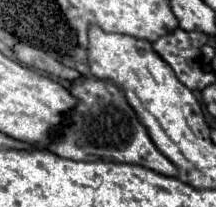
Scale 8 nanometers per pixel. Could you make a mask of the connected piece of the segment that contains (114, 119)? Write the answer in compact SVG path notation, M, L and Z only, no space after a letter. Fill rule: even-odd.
M81 77L73 81L71 93L79 99L75 109L69 113L69 121L63 123L59 139L49 145L59 157L73 161L117 161L117 163L135 163L143 165L155 173L177 177L177 167L159 153L159 149L149 139L145 127L137 121L135 111L129 107L123 91L111 81Z

